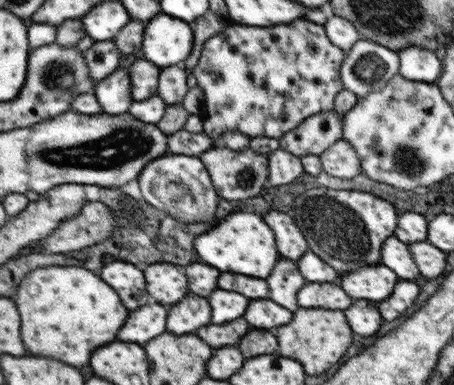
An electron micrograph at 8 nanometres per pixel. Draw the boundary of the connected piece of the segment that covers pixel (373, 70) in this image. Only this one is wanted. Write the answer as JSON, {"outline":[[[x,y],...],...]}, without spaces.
{"outline":[[[362,38],[345,52],[340,75],[344,87],[359,98],[382,89],[399,73],[399,65],[397,51]]]}

